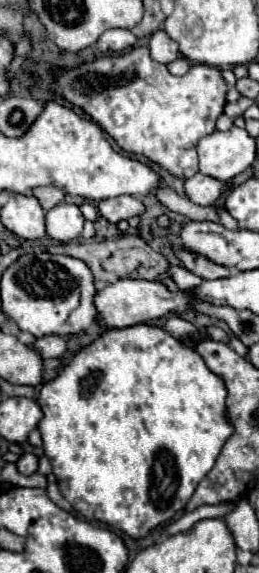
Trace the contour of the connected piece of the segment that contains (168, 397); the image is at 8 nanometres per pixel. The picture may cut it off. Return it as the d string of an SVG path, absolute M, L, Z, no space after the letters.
M137 324L129 328L113 328L103 332L97 340L93 340L91 344L75 352L73 358L59 370L59 374L51 382L41 384L41 390L39 390L39 406L43 410L39 432L43 436L43 450L53 466L53 474L57 476L61 494L71 502L71 506L75 506L75 510L85 520L99 520L109 528L125 532L131 538L141 538L151 528L169 522L173 516L181 514L193 490L213 468L223 444L233 434L233 428L229 428L229 422L225 420L225 398L227 398L227 388L223 380L207 368L205 360L191 346L187 346L179 338L173 338L165 328L151 326L151 324Z

